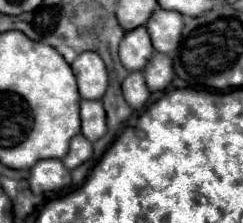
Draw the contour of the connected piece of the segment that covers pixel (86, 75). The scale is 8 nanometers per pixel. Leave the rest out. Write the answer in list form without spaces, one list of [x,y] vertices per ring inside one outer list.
[[[92,51],[80,53],[72,63],[72,71],[78,79],[82,99],[102,99],[108,87],[108,73],[98,53]]]

